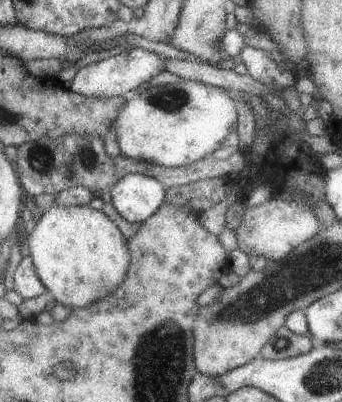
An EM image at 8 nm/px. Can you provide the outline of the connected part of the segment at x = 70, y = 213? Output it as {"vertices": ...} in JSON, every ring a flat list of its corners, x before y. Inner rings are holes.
{"vertices":[[51,206,28,234,27,249,37,277,56,303,83,309,107,299,125,279,131,261,128,240,101,210,89,206]]}

